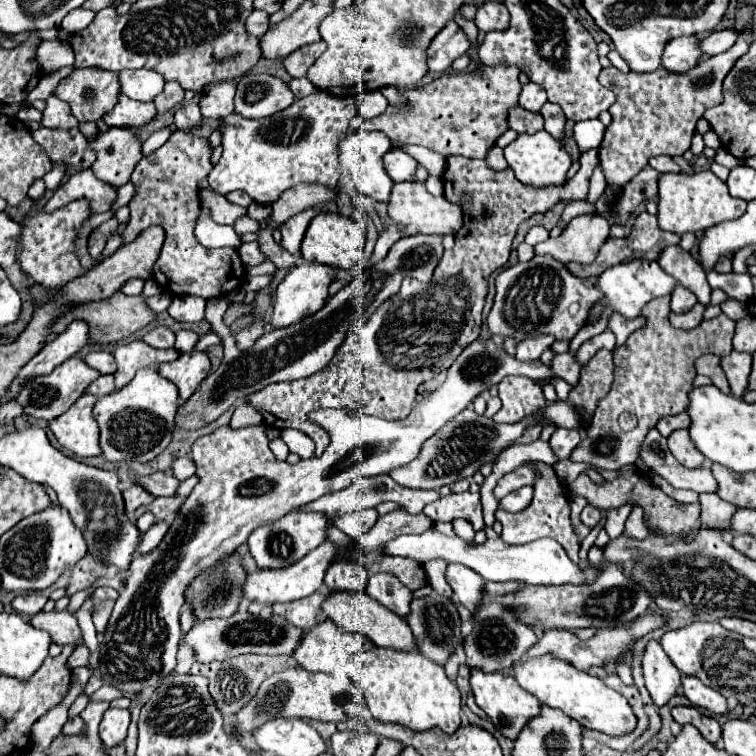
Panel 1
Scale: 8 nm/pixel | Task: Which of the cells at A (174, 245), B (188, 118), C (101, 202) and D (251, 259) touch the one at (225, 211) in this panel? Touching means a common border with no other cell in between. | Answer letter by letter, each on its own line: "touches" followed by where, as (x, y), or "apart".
A: touches (199, 199)
B: apart
C: apart
D: apart

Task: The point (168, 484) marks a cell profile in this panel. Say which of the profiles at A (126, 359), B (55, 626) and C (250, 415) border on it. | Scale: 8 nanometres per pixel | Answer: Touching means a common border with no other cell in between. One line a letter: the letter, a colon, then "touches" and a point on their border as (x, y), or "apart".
A: apart
B: apart
C: apart

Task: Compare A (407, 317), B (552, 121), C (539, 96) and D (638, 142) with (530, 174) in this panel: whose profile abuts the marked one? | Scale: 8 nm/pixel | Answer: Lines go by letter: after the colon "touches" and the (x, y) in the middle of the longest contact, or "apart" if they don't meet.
A: touches (529, 184)
B: touches (551, 135)
C: apart
D: apart

